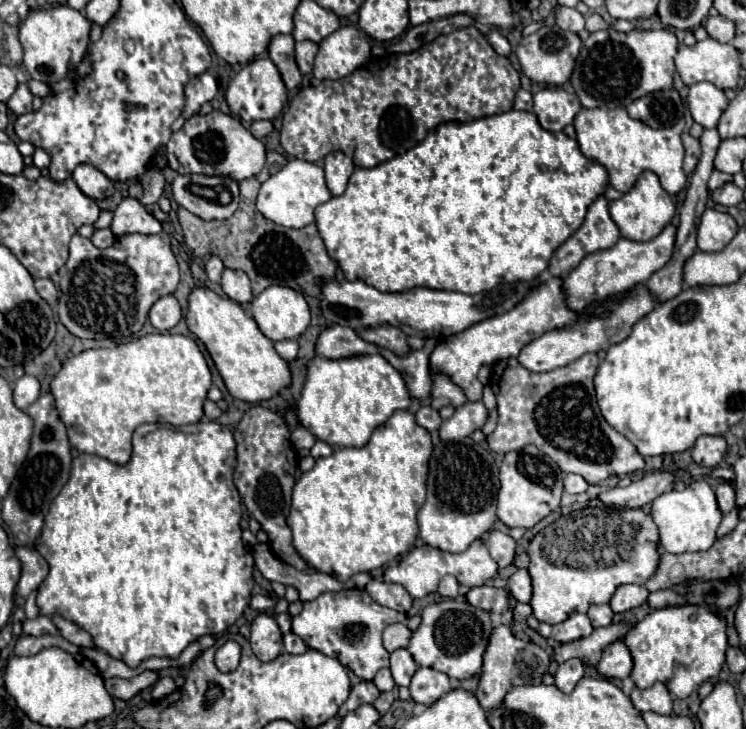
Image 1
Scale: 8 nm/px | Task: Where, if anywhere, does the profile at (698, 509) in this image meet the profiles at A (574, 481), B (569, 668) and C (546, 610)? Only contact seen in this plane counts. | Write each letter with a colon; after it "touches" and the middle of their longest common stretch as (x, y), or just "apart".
A: apart
B: apart
C: touches (657, 530)

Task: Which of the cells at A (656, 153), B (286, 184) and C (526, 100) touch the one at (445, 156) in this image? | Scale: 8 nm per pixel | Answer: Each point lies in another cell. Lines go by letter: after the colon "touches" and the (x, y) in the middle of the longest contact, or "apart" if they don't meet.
A: touches (593, 160)
B: touches (316, 207)
C: touches (522, 110)

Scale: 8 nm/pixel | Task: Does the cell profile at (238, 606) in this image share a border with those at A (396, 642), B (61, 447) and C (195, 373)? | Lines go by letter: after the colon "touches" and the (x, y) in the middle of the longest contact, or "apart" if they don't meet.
A: apart
B: touches (52, 502)
C: touches (131, 440)

